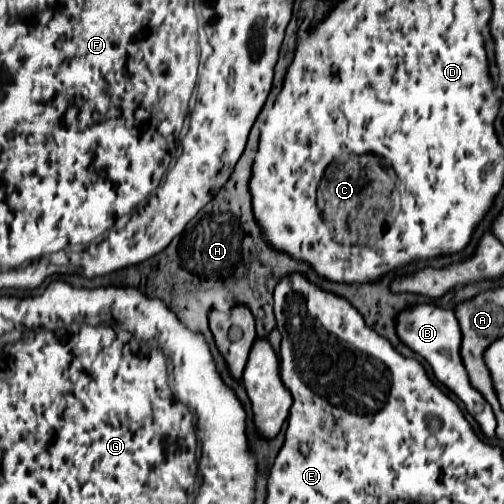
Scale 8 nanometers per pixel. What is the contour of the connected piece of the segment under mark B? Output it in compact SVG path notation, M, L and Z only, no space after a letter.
M418 304L398 316L398 336L408 348L412 348L416 354L420 354L432 366L436 380L442 382L444 386L448 386L466 404L466 410L476 418L476 422L480 424L480 430L486 436L494 436L494 430L496 430L494 412L492 412L490 404L482 398L482 394L478 394L476 388L470 386L466 368L460 358L462 332L460 332L460 324L456 320L454 312L448 308L442 308L442 306L434 306L434 304Z

